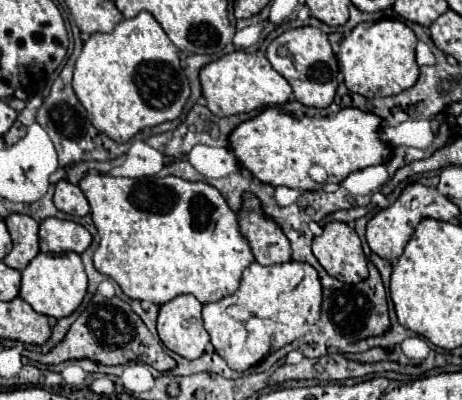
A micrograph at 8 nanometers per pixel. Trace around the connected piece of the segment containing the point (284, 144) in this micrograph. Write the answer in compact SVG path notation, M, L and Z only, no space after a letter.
M266 108L264 112L260 112L260 116L256 116L254 120L248 120L246 124L240 124L234 130L234 136L230 136L230 148L236 152L240 166L246 168L260 182L266 182L272 186L288 186L296 190L318 190L320 184L316 184L308 176L308 170L314 164L326 168L330 182L334 184L340 184L348 174L356 170L362 170L374 164L384 164L392 156L392 146L380 138L380 128L382 128L380 116L372 112L362 112L358 108L342 108L338 114L324 116L324 118L294 118L280 108Z

